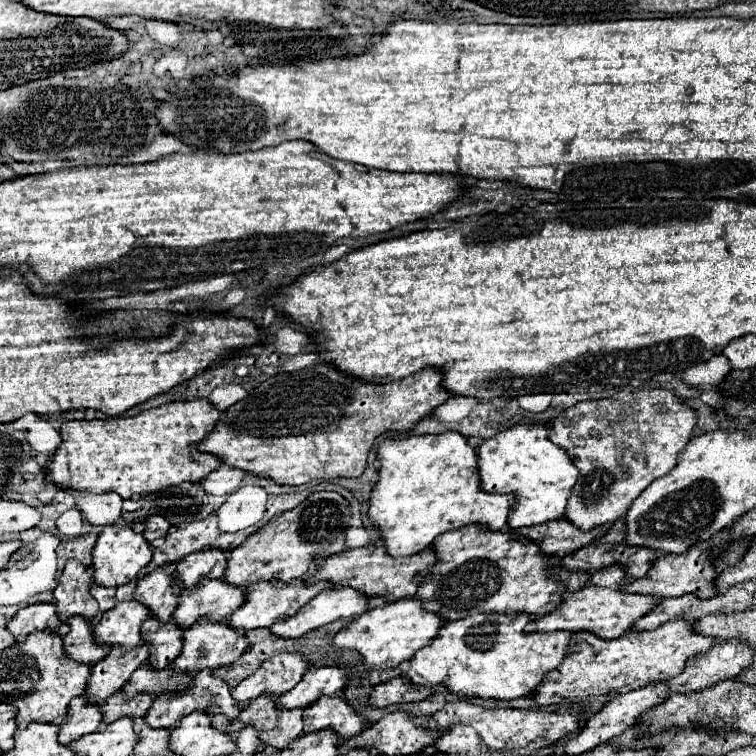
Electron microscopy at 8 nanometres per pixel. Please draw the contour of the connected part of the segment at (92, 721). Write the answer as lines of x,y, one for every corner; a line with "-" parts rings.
75,697
69,703
69,711
59,725
59,743
69,745
71,741
79,739
81,735
95,733
101,729
99,723
99,707
87,707
83,697

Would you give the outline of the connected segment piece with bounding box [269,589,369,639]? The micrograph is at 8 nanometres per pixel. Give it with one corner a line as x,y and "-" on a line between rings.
327,589
303,605
295,615
281,619
269,627
271,635
281,639
303,637
327,623
333,623
341,617
355,617
367,611
367,601
355,591
335,591

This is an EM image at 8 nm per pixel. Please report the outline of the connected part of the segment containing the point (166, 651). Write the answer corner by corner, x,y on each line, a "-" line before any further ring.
147,619
141,625
141,643
151,643
149,651
149,667
151,669
163,669
165,665
171,663
181,651
183,645
183,633
179,627
175,627
171,621
167,625
155,623
155,619

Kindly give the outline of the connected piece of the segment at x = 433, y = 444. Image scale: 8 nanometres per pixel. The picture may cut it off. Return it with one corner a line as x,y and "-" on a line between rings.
447,431
441,435
415,435
399,441
385,439
377,447
379,459
379,479
373,485
369,497
369,521
375,525
383,539
383,547
391,557
407,557
427,549
437,535
445,531
453,531
465,525
481,525
489,531
501,531
507,523
509,507
513,507
513,495
485,495
479,489
479,473
475,449
463,439
463,435
455,435
455,431

